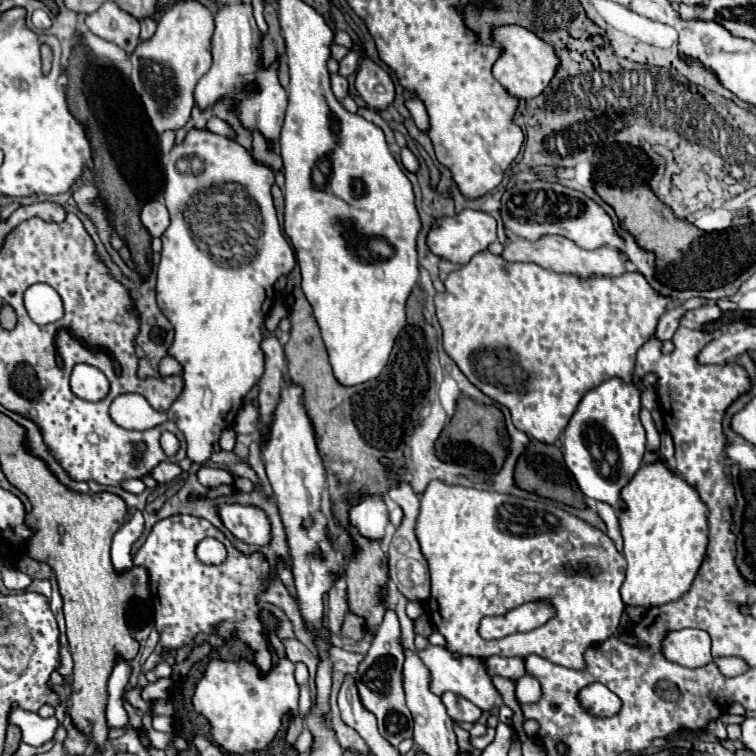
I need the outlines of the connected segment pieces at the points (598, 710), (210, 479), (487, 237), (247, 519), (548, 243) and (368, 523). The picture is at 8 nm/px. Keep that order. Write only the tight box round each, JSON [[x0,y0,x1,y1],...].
[[580,682,620,716],[198,466,234,488],[426,208,496,264],[218,504,272,548],[502,236,626,278],[350,494,388,542]]

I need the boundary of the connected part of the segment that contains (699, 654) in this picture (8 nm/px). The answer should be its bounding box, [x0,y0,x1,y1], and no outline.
[664,628,712,668]

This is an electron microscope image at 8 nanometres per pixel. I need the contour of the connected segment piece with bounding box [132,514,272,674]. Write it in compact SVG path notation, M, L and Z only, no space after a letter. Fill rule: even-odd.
M178 514L156 522L150 536L132 560L134 564L144 566L150 574L150 586L154 588L158 598L156 630L160 632L160 644L176 650L182 648L182 644L190 644L198 632L216 632L222 638L238 634L238 638L256 652L254 662L258 664L262 674L272 668L266 632L258 618L256 606L256 596L266 588L266 574L270 572L268 562L260 552L242 556L208 520ZM204 538L220 540L226 546L226 562L218 566L198 562L196 546Z

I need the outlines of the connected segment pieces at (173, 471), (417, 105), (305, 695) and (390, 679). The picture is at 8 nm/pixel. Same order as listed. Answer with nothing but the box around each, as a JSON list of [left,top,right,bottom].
[[152,462,182,482],[406,98,428,130],[300,684,312,718],[356,610,412,746]]

